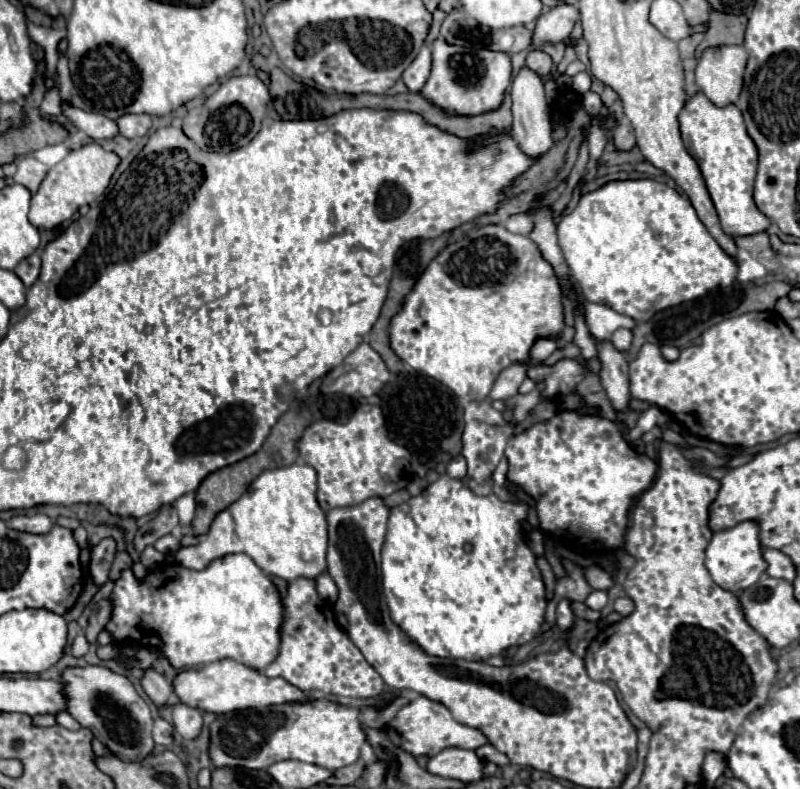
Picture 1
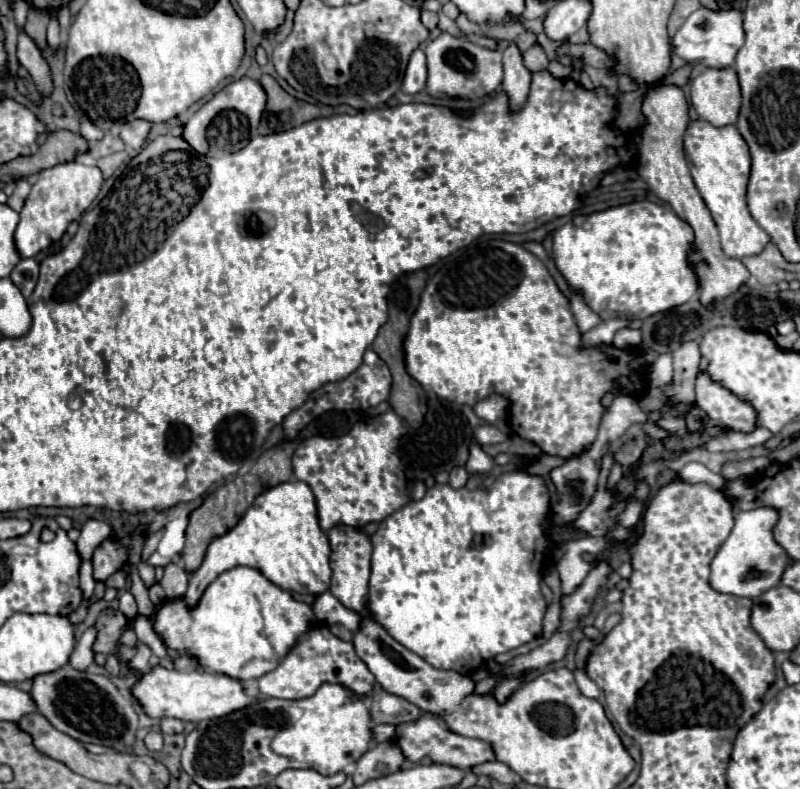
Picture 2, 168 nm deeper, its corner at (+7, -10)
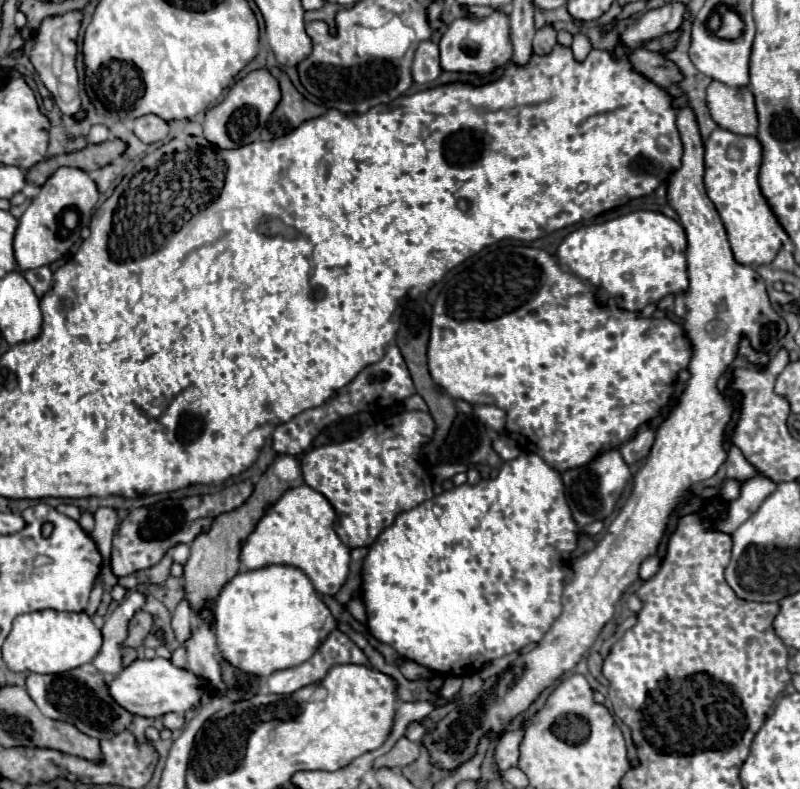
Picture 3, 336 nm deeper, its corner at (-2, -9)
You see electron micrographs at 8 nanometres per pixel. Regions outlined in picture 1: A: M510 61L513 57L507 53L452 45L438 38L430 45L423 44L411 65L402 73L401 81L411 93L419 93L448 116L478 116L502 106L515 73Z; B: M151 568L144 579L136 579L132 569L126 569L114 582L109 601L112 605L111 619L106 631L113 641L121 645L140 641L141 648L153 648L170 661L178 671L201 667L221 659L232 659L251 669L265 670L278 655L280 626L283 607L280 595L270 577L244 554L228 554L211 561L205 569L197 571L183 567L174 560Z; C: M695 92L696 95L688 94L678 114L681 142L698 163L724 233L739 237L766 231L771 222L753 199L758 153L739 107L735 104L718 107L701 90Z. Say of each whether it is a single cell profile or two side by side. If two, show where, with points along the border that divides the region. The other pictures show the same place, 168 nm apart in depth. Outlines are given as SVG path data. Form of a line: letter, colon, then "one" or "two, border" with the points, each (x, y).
A: two, border (430, 45), (430, 73), (419, 92)
B: one
C: one

